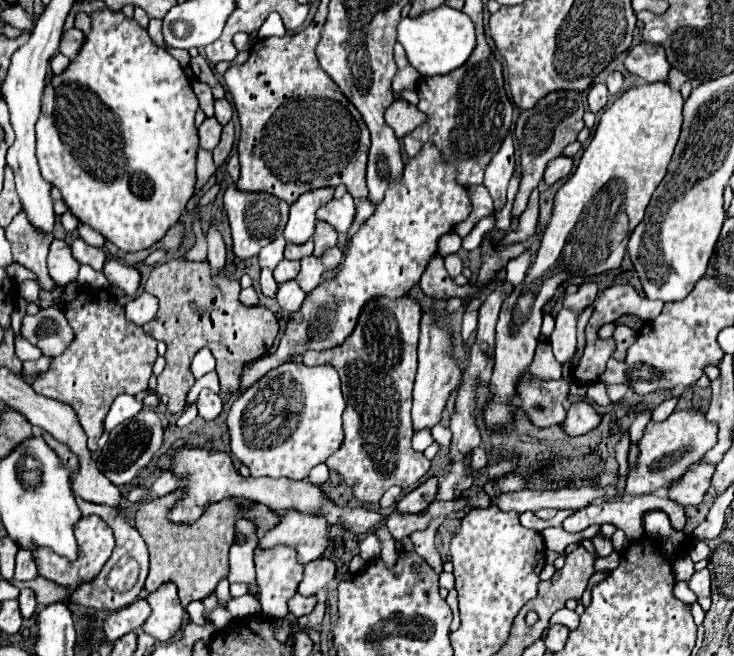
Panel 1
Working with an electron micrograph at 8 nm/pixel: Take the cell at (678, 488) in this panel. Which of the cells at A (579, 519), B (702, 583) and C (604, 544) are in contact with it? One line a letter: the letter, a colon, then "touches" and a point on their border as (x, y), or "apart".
A: touches (673, 500)
B: apart
C: apart

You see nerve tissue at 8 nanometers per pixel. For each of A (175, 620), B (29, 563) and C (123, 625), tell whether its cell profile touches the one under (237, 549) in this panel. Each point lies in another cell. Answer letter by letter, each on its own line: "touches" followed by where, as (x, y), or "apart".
A: apart
B: apart
C: apart

